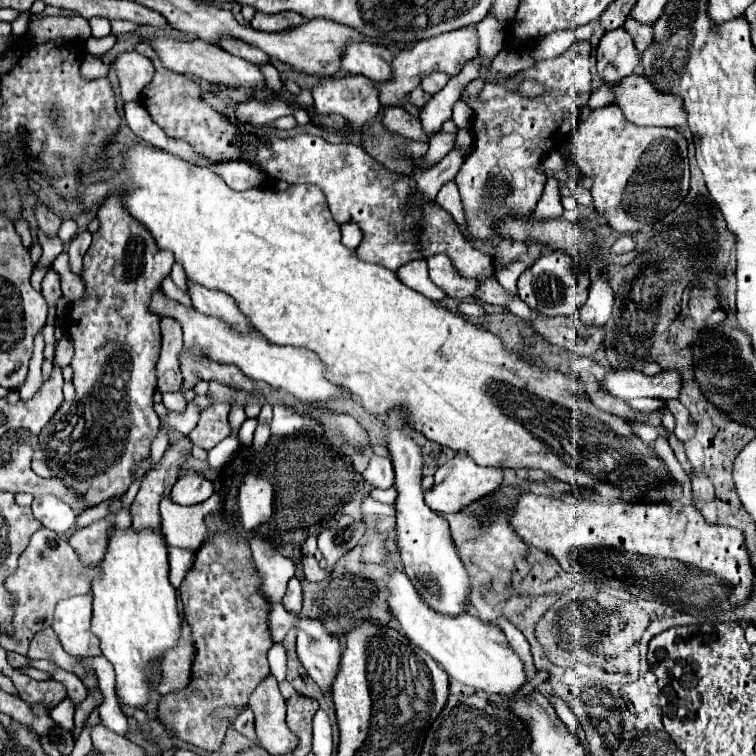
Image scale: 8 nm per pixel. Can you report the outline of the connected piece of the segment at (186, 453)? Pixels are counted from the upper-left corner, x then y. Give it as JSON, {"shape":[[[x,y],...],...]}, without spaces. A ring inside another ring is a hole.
{"shape":[[[184,436],[176,444],[170,444],[162,460],[144,476],[140,490],[130,506],[134,530],[160,528],[158,504],[162,498],[170,494],[174,482],[178,480],[178,470],[184,468],[188,458],[192,456],[190,450],[192,450],[192,442],[188,436]]]}

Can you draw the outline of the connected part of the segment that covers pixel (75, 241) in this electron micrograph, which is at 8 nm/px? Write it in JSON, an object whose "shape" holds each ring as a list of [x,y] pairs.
{"shape":[[[80,232],[72,238],[68,254],[70,254],[70,268],[74,274],[80,274],[84,268],[84,252],[88,252],[92,244],[92,234],[90,232]]]}

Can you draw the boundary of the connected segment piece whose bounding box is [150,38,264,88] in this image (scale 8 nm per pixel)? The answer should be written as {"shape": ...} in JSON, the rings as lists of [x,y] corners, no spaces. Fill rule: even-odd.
{"shape":[[[154,38],[150,40],[150,46],[160,56],[162,64],[178,74],[194,74],[210,84],[222,84],[222,86],[248,86],[248,88],[264,88],[264,76],[258,70],[258,66],[248,64],[246,60],[240,60],[238,56],[232,56],[230,52],[224,52],[218,44],[208,44],[206,40],[192,38],[192,40],[174,40],[174,38]]]}

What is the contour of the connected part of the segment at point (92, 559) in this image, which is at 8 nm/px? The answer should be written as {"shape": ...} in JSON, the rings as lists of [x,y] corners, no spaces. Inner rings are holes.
{"shape":[[[98,520],[86,528],[76,530],[70,536],[70,546],[74,552],[84,560],[86,564],[100,564],[108,546],[108,528],[112,526],[112,520]]]}

